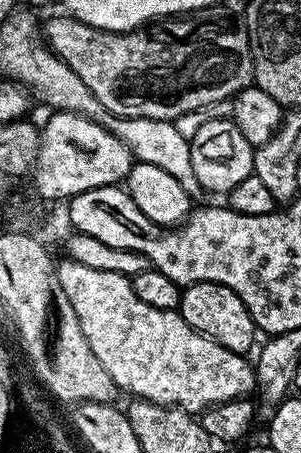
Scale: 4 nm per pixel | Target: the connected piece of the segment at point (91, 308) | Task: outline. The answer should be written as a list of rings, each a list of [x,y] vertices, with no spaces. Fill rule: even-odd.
[[[69,258],[57,261],[58,281],[78,319],[80,330],[108,370],[115,389],[153,404],[168,404],[201,414],[215,404],[246,398],[255,391],[254,366],[245,355],[220,346],[192,330],[182,313],[148,306],[134,289],[131,277],[92,270]]]

